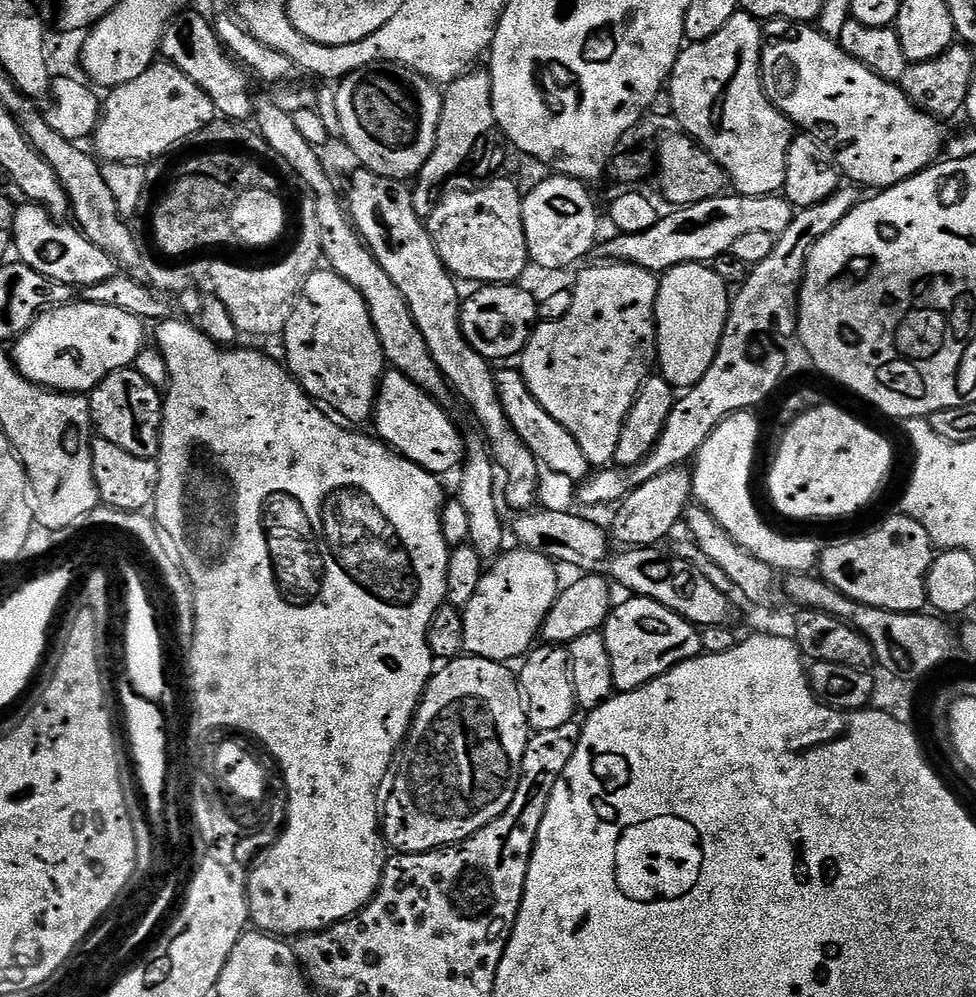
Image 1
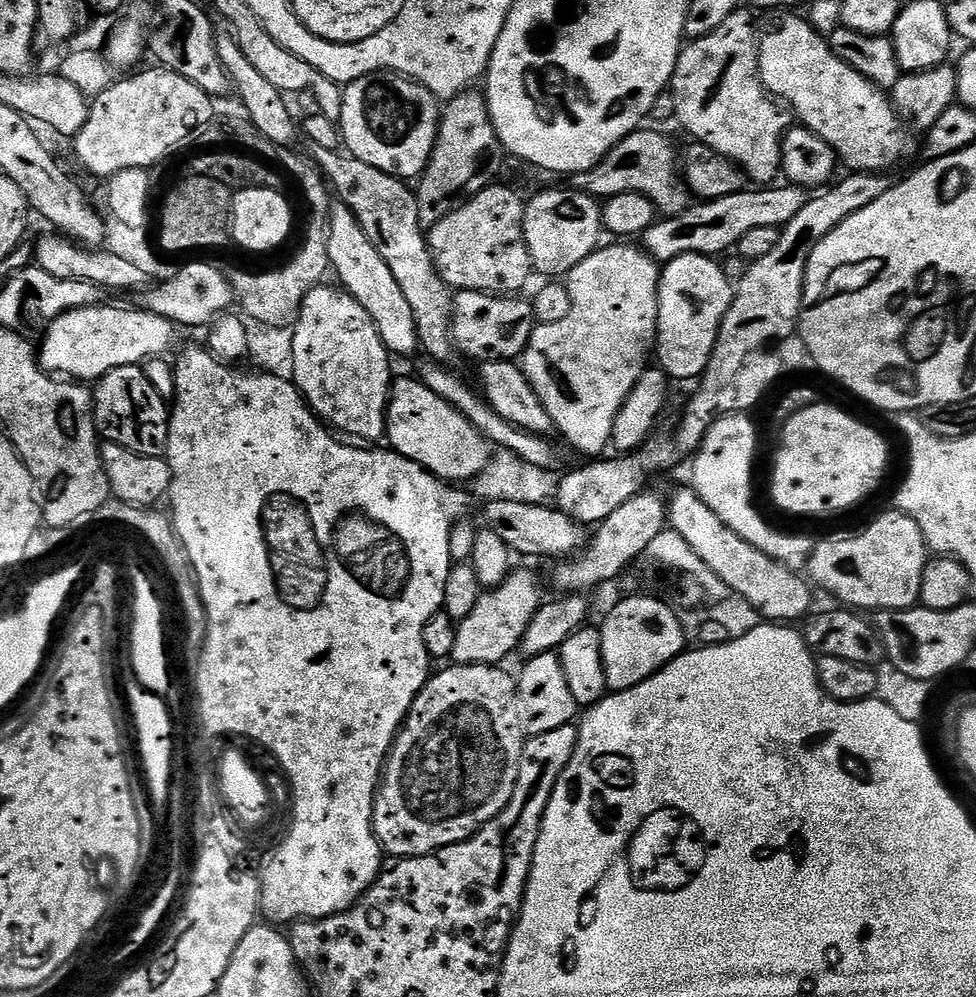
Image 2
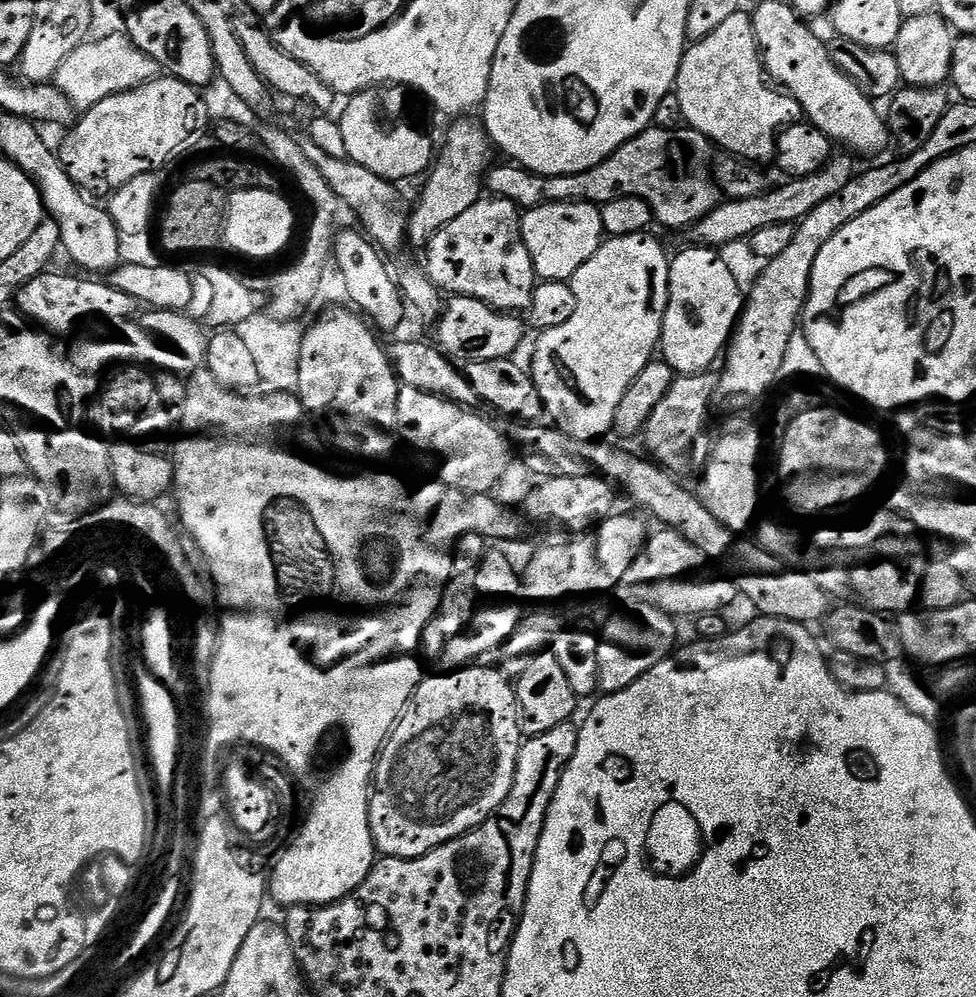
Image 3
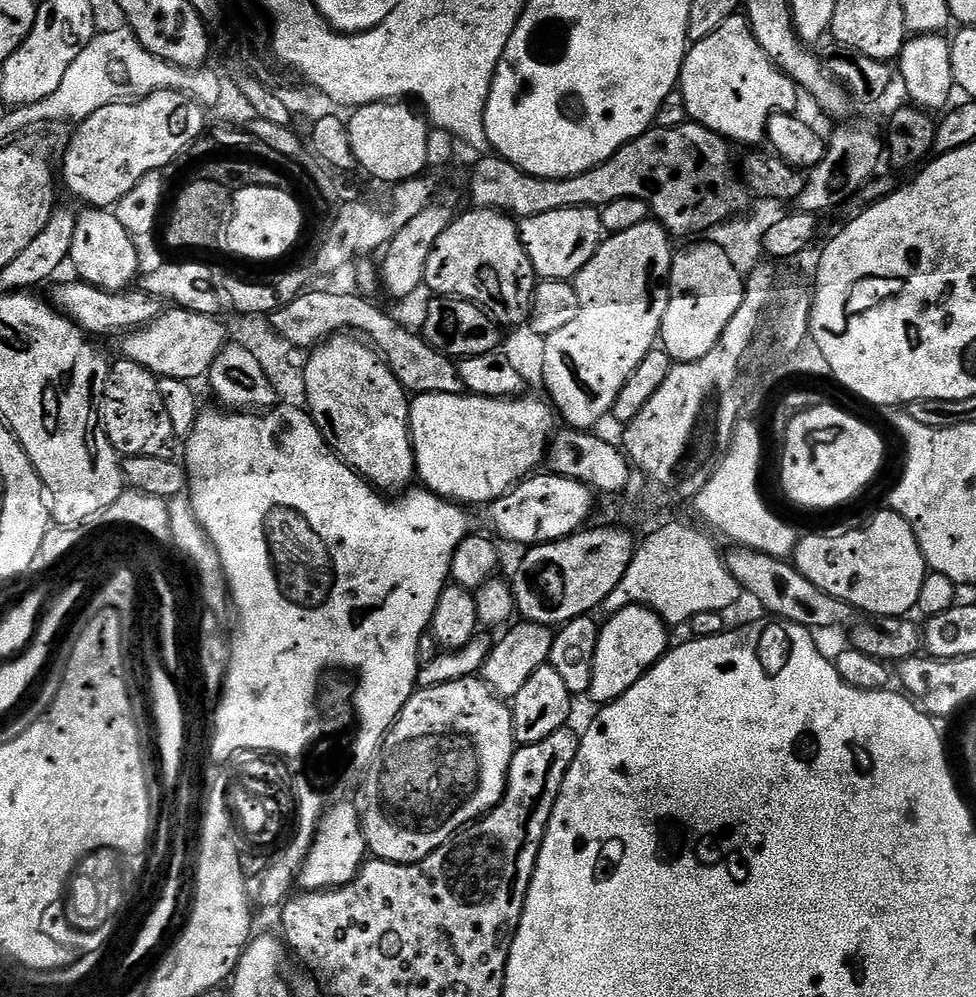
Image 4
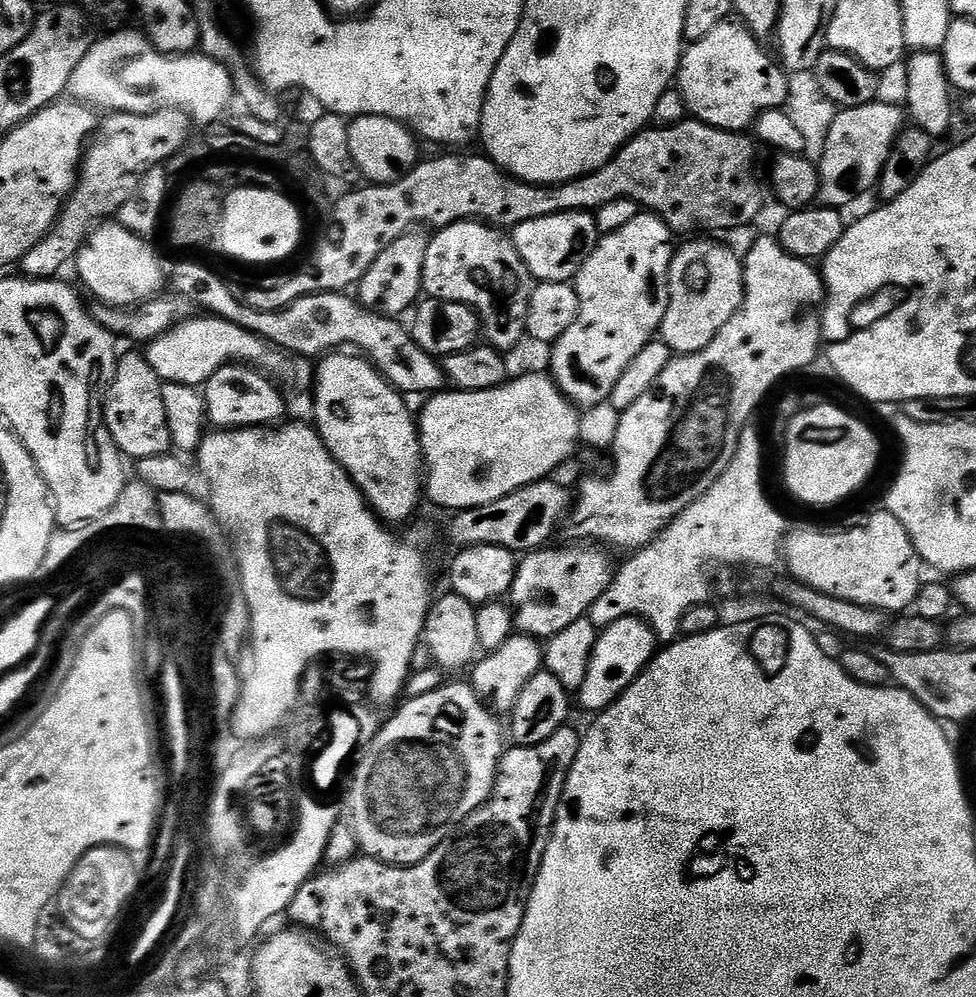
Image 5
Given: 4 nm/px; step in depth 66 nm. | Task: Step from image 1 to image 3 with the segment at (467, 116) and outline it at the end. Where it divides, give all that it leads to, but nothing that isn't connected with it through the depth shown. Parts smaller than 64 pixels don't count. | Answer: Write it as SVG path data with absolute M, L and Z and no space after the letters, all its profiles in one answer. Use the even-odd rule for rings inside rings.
M456 118L451 121L452 129L449 130L444 145L441 148L439 145L438 155L427 173L428 181L424 184L424 193L411 209L406 240L409 245L413 244L420 250L427 249L434 234L454 222L458 214L466 214L470 206L482 199L485 191L488 169L493 163L494 145L488 139L488 131L484 129L483 123L479 119L468 119L472 118Z

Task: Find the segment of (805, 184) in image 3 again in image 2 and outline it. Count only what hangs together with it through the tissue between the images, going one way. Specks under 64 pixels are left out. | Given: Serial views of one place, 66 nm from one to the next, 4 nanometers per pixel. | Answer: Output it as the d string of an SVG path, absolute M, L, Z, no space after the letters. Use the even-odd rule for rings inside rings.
M760 186L751 192L745 190L738 194L726 194L726 198L693 203L682 214L657 219L644 231L642 247L653 260L667 262L682 254L701 252L704 256L715 257L716 252L727 248L735 249L741 238L758 226L774 226L783 229L785 224L806 206L810 198L805 189L795 186Z

